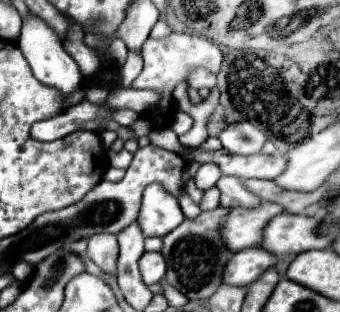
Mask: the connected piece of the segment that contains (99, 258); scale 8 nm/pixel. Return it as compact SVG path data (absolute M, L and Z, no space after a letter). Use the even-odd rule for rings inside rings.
M100 233L88 239L86 255L108 275L116 275L116 261L118 261L118 243L116 235Z

